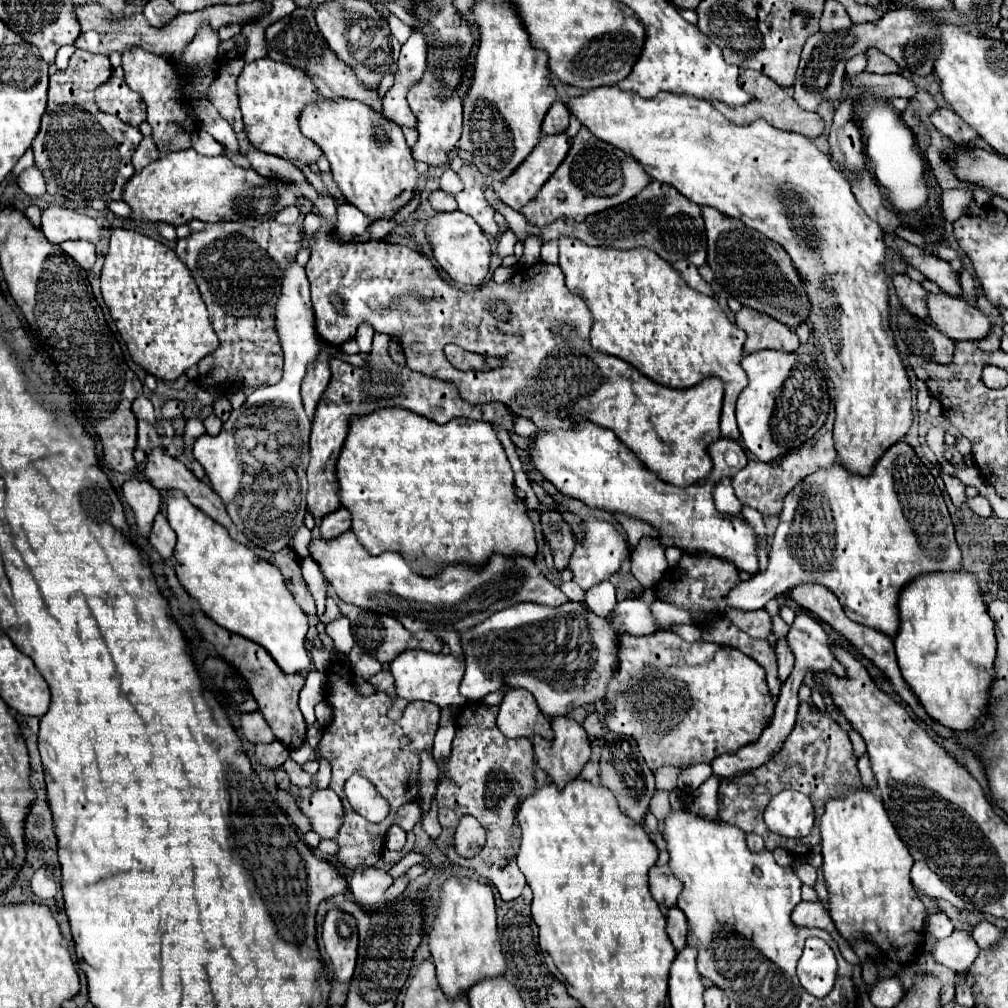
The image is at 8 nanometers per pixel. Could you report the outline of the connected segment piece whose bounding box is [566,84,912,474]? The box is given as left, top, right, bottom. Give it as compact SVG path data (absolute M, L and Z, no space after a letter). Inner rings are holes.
M610 84L568 98L566 106L596 138L638 160L652 180L674 186L682 196L700 206L712 206L726 216L740 218L746 226L778 242L788 252L812 304L808 322L812 334L818 338L826 362L826 378L832 382L836 394L834 444L838 456L850 472L872 472L872 464L884 454L884 448L902 440L910 430L912 394L906 366L900 360L894 332L890 328L888 282L884 272L888 248L884 244L884 230L860 208L848 178L834 168L830 156L818 150L814 142L802 134L776 130L764 120L736 126L708 100L692 96L660 92L654 98L642 98L636 92L620 90L618 84Z

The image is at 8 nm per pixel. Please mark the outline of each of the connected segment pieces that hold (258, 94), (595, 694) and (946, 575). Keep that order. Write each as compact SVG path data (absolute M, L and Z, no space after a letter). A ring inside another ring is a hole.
M270 58L254 60L246 64L238 76L238 96L244 118L244 132L256 150L286 160L300 160L304 164L314 164L318 160L322 154L320 148L298 128L298 116L304 104L318 100L320 96L304 72Z
M572 600L560 606L546 606L536 602L520 602L508 606L462 632L460 642L466 658L466 672L460 682L460 694L466 700L482 700L500 688L520 686L532 692L540 710L548 716L570 714L576 706L594 704L596 700L604 702L608 684L614 678L618 666L618 636L612 632L608 620L596 616L584 604Z
M966 570L922 574L902 588L898 598L898 610L900 610L900 628L894 636L894 644L904 680L908 682L908 686L918 696L924 710L934 720L952 730L974 728L976 720L984 714L988 688L994 676L992 666L996 658L994 622L988 616L986 604L982 600L978 576Z

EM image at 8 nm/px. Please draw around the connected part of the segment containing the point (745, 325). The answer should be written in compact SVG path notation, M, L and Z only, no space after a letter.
M742 308L736 314L736 326L742 328L748 336L744 344L746 354L766 348L780 352L794 352L800 346L800 340L790 326L778 322L768 314L760 314L752 308Z

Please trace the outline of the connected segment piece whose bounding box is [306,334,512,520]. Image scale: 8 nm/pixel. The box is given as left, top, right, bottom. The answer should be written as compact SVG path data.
M374 334L374 344L372 352L366 356L366 366L364 368L354 368L352 364L340 360L340 358L328 358L332 380L328 386L328 392L324 392L324 400L320 400L314 422L312 422L312 436L310 436L310 464L308 464L308 510L310 514L320 520L330 512L336 512L342 504L336 500L336 488L332 488L332 476L336 468L336 456L340 454L340 448L344 444L344 436L348 434L348 420L358 414L368 414L376 408L384 406L400 406L400 408L410 408L412 412L432 418L438 424L446 424L450 418L474 418L474 420L484 420L484 422L496 422L504 430L512 428L512 414L510 410L500 404L500 402L490 402L490 404L468 404L460 400L456 388L448 382L440 382L436 378L418 374L410 368L402 368L392 362L388 356L388 346L394 338L388 334Z

